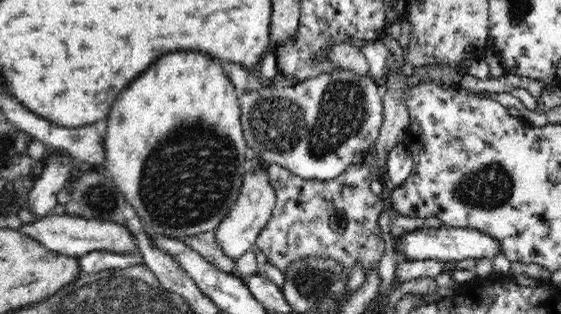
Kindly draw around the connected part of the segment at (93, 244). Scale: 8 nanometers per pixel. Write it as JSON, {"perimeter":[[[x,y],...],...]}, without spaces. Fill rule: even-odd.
{"perimeter":[[[50,213],[48,216],[39,217],[31,224],[23,223],[18,230],[26,237],[40,242],[46,249],[54,253],[75,258],[96,250],[129,252],[138,248],[136,238],[124,224],[70,216],[66,213],[62,215]]]}

